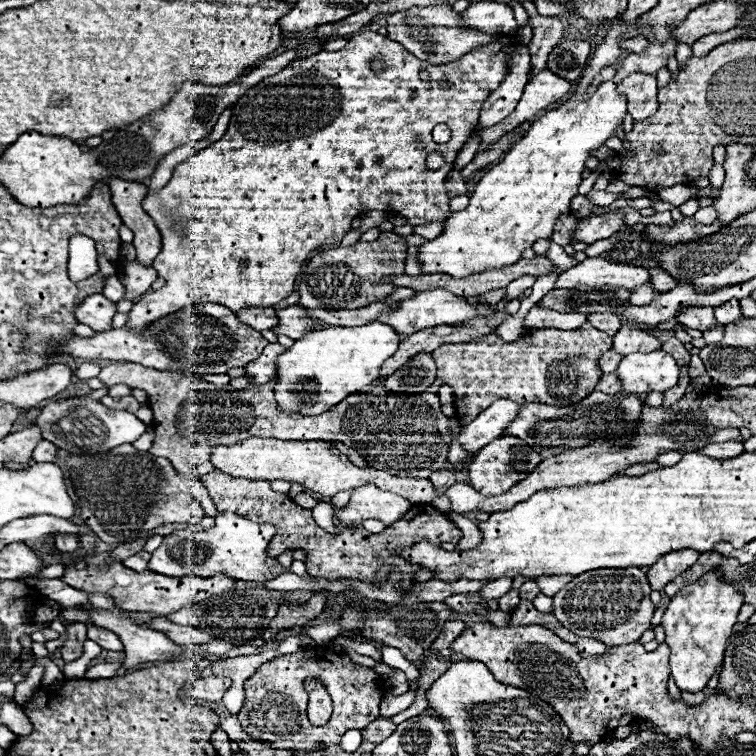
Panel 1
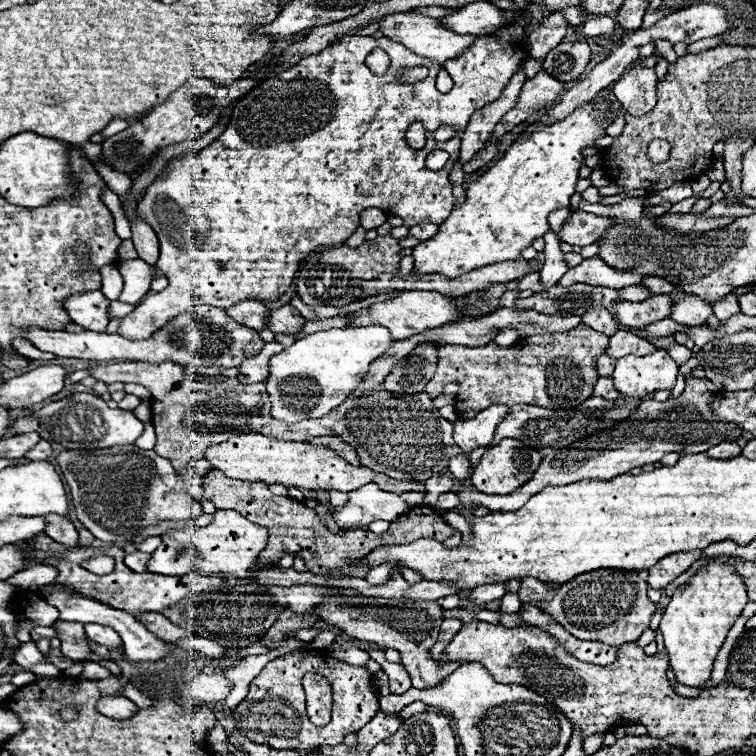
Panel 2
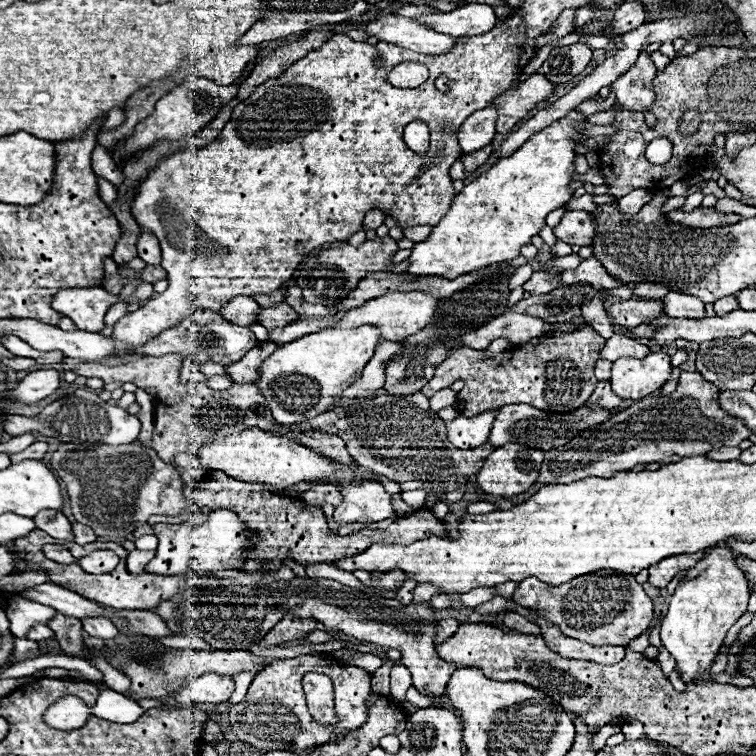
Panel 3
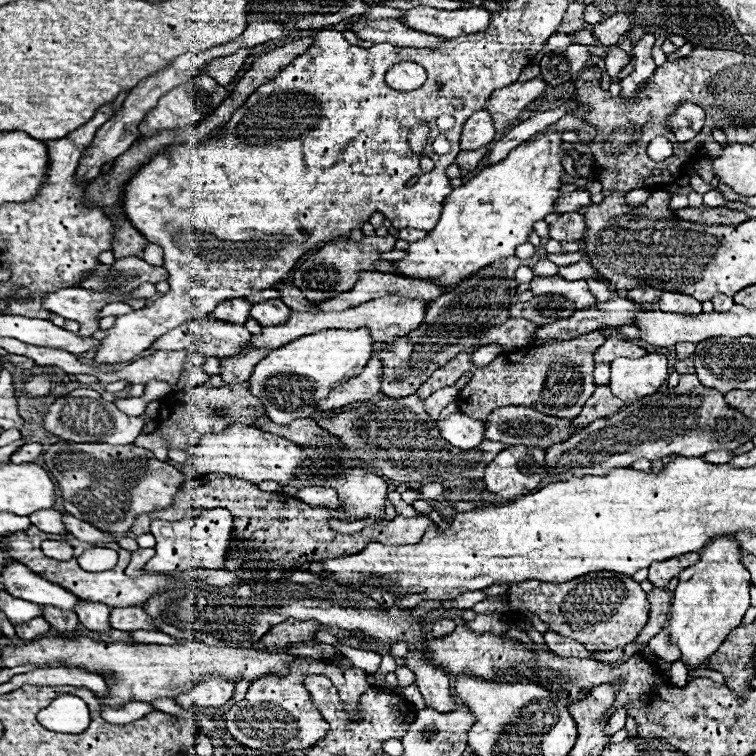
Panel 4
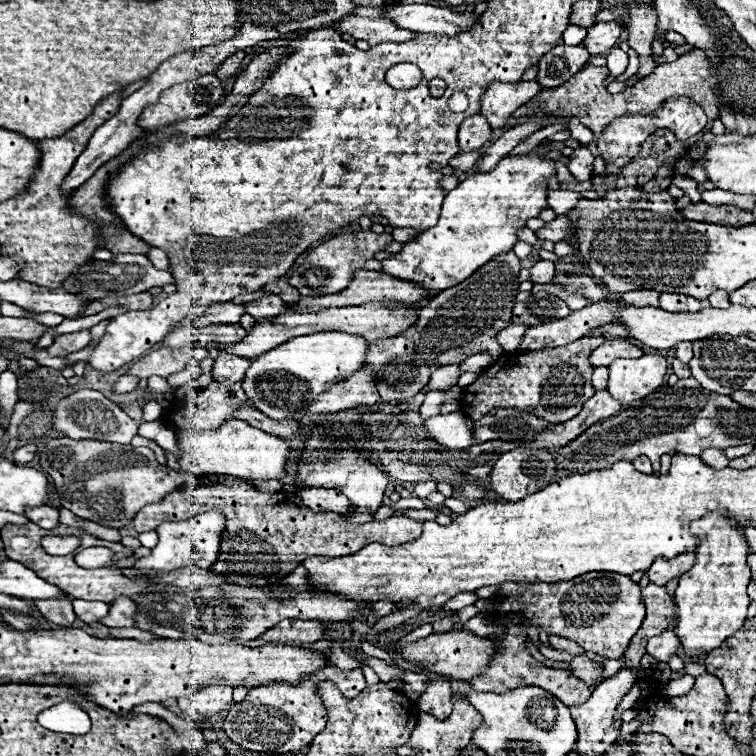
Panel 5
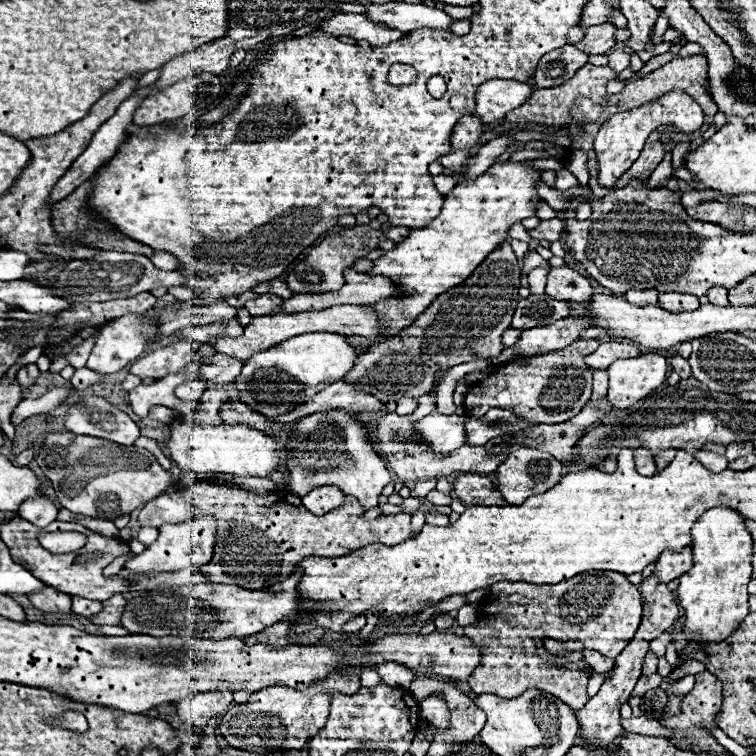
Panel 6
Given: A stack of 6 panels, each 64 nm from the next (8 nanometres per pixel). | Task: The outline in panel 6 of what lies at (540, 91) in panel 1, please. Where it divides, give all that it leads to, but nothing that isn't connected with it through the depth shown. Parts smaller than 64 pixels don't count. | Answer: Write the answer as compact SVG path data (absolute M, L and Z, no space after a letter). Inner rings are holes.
M488 80L478 88L474 116L486 124L502 122L504 116L524 104L528 96L532 96L530 84L520 84L516 80Z

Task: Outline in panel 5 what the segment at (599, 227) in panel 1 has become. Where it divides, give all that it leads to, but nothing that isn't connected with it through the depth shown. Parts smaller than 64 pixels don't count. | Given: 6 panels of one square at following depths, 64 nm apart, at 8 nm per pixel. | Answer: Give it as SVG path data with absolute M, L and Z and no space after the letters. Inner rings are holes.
M566 214L558 216L552 222L546 222L546 226L542 230L536 232L536 236L540 240L552 240L552 242L562 242L562 240L574 240L574 232L576 232L576 222L572 222Z

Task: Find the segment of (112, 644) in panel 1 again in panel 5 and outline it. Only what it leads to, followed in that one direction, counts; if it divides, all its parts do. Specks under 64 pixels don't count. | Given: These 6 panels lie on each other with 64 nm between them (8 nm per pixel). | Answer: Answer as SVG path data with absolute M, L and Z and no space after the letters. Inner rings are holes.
M72 600L74 604L74 612L76 616L84 622L84 624L100 624L100 620L109 612L109 605L103 602L80 600Z

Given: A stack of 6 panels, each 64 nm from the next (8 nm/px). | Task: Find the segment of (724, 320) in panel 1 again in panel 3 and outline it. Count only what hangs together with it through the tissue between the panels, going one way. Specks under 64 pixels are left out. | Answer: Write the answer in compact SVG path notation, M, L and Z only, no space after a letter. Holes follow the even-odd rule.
M724 296L724 298L720 298L720 300L714 302L714 312L716 312L718 316L724 316L724 314L736 310L736 308L738 308L736 296Z

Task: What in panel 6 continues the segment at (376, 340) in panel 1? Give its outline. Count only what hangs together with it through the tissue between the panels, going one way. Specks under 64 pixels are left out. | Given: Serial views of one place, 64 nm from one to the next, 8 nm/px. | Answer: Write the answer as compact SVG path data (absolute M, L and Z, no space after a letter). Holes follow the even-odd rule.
M312 332L288 338L264 352L256 352L246 360L242 374L236 378L236 388L242 392L242 402L254 412L276 418L290 412L294 406L306 404L308 398L322 392L324 386L342 380L356 364L358 352L342 334Z

